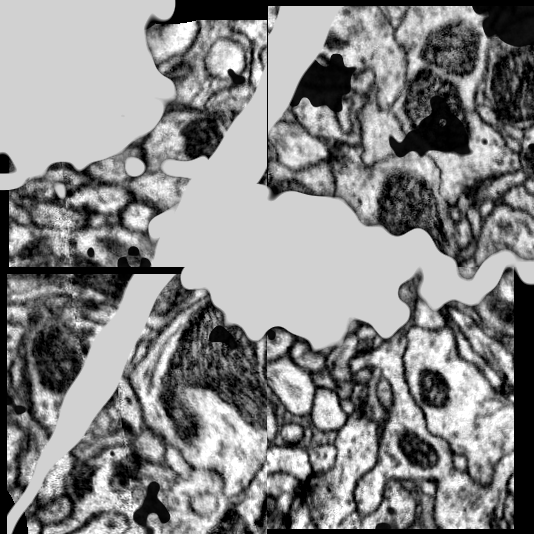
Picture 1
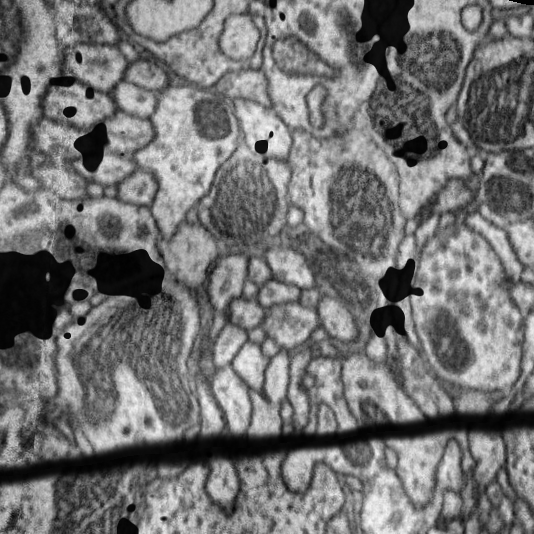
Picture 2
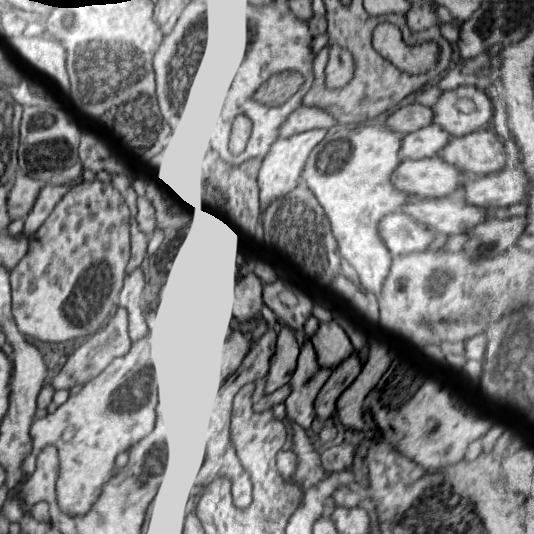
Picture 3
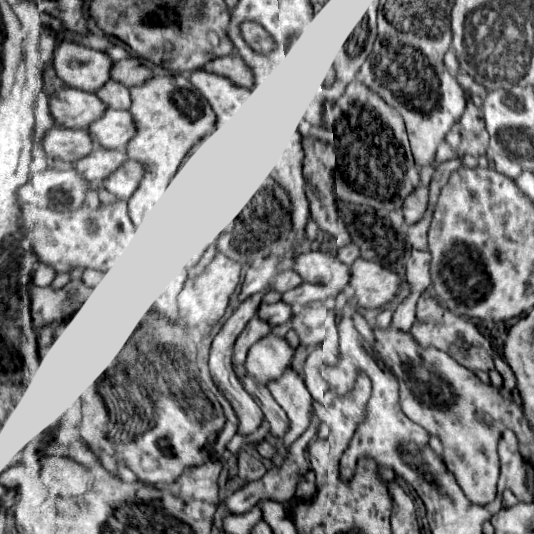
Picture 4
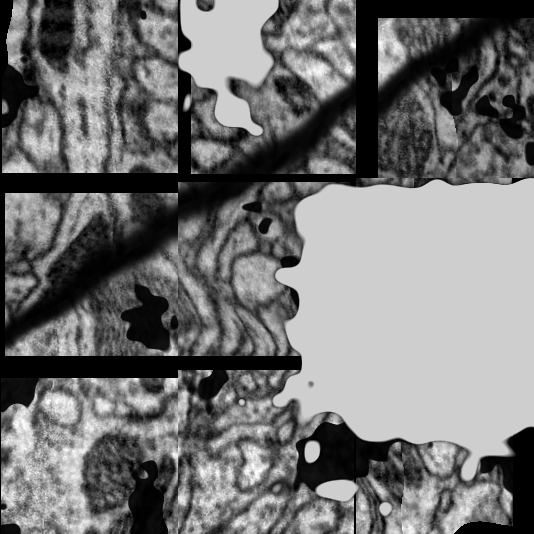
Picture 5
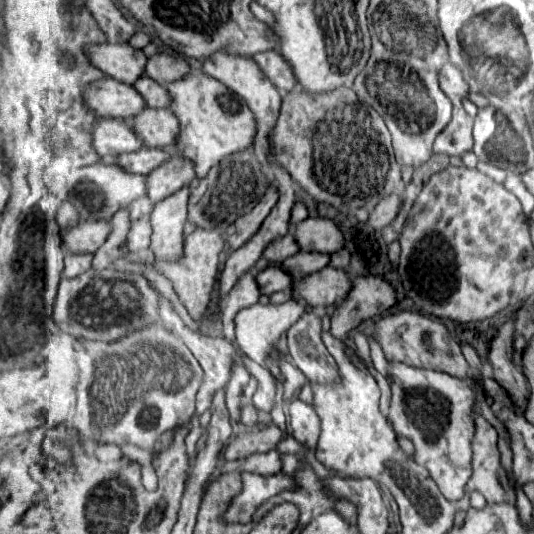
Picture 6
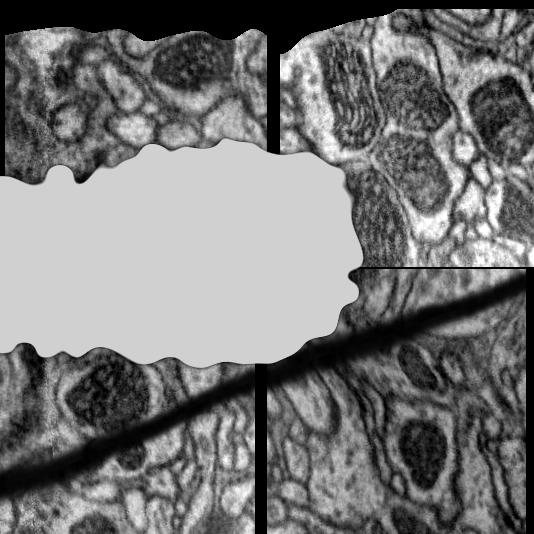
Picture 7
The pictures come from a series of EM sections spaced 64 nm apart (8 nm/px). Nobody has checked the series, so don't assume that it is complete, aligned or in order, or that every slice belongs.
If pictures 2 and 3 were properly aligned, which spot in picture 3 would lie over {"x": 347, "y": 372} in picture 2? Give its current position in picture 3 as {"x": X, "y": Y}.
{"x": 242, "y": 342}

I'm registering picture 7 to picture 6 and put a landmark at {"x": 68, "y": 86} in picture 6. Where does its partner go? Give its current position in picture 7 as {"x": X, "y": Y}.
{"x": 67, "y": 150}

